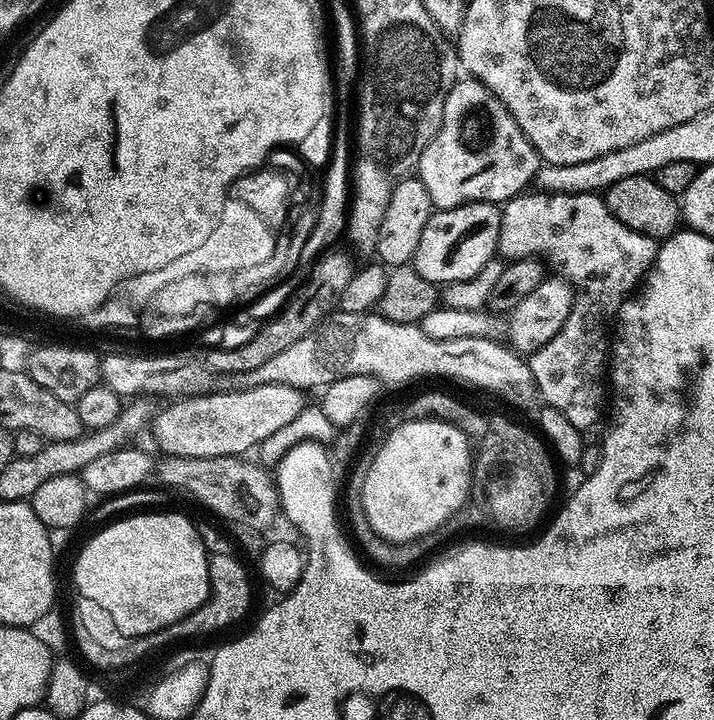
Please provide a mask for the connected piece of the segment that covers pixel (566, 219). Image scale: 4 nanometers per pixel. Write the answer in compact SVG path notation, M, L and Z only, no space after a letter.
M528 190L523 194L512 197L503 205L502 226L500 227L500 246L499 255L504 258L519 258L522 256L534 256L537 258L547 258L553 260L559 270L573 285L578 286L579 296L572 308L572 313L565 320L565 324L561 326L556 334L548 342L537 349L534 353L534 367L532 368L532 382L538 396L544 399L543 403L549 408L557 408L562 414L566 414L566 418L570 418L570 422L574 422L576 428L582 429L591 426L602 420L604 415L604 388L606 392L606 365L610 360L610 325L613 323L614 317L619 313L620 308L624 305L625 300L633 295L634 289L641 283L643 277L648 275L649 268L656 261L657 241L650 239L646 234L630 230L630 226L626 226L622 222L618 222L618 218L614 218L614 214L607 206L605 197L595 192L547 192L545 190Z

